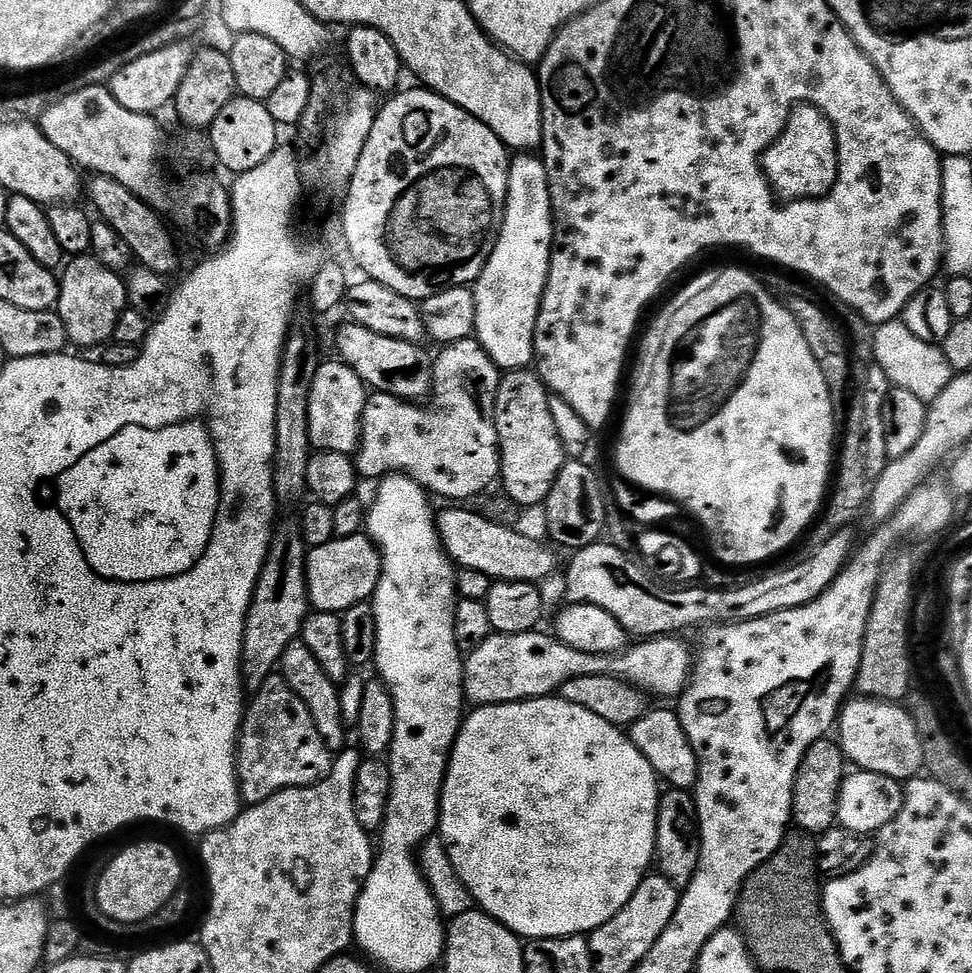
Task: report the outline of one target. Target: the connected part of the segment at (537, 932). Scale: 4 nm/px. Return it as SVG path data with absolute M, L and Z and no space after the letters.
M559 694L535 696L529 700L511 700L505 704L482 704L473 707L471 710L473 711L472 713L469 711L463 717L460 732L455 738L455 744L452 746L448 757L448 771L444 776L444 786L440 794L440 809L444 812L444 836L448 836L448 848L452 848L452 856L447 859L447 863L449 864L456 860L456 864L451 868L451 871L454 876L457 876L464 883L465 890L480 903L477 905L483 911L487 912L489 916L493 916L500 923L505 924L511 932L515 932L521 938L527 938L528 940L554 940L590 933L592 929L602 926L603 923L608 922L619 911L622 911L634 894L639 882L643 880L644 876L649 874L650 869L653 867L651 866L652 860L654 864L654 857L656 856L656 818L660 814L660 797L662 795L662 784L657 777L656 771L652 769L648 759L632 745L631 739L625 733L624 736L620 733L623 731L617 725L606 722L606 718L600 718L594 710L588 710L586 706L578 706L574 702L566 702Z

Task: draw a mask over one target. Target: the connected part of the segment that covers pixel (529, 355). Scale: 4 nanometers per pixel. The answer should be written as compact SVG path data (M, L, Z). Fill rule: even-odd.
M524 154L521 160L516 160L513 164L510 164L510 171L508 173L508 198L504 201L502 205L502 219L498 224L498 235L495 237L494 243L491 245L490 251L487 253L488 261L484 264L484 269L480 272L480 277L476 280L476 292L474 288L474 307L476 310L476 327L474 329L475 339L480 339L480 344L484 347L484 352L493 360L494 363L500 367L500 370L524 370L529 367L528 363L533 363L534 357L536 355L536 319L540 313L540 303L544 297L544 287L548 281L548 271L550 270L550 262L552 261L552 250L554 247L554 217L552 215L551 207L544 206L540 208L540 196L542 200L542 188L539 183L535 184L534 187L528 188L528 176L533 176L537 181L544 176L544 165L539 159L531 160L531 155Z

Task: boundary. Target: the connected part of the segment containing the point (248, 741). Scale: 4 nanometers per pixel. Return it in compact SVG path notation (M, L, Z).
M274 672L249 699L241 717L234 754L237 779L243 791L258 788L259 801L284 788L316 784L332 772L334 754L322 740L309 708L281 673Z

